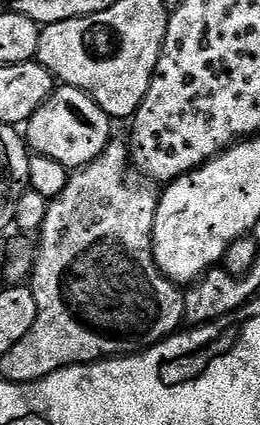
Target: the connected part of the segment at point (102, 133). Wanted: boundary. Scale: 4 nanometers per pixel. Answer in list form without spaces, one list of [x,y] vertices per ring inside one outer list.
[[[60,85],[28,118],[26,142],[35,154],[50,157],[50,161],[58,161],[63,167],[79,169],[104,152],[113,138],[112,126],[110,116],[85,91]]]

